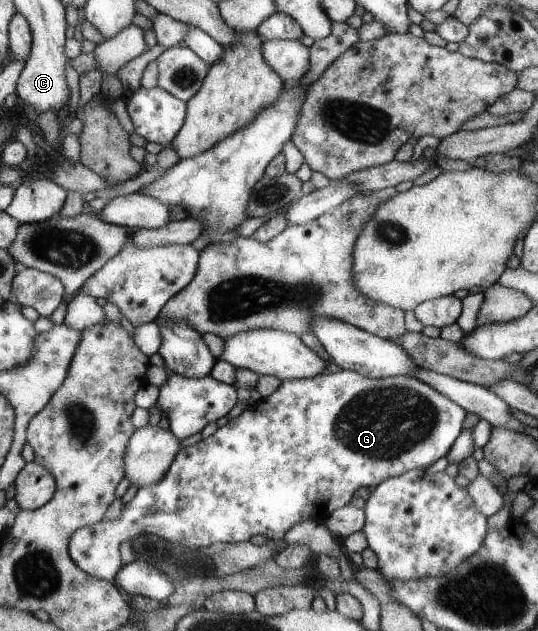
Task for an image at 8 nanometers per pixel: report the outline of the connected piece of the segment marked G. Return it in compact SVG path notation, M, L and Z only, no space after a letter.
M348 369L338 370L331 374L322 373L309 379L286 379L281 381L279 387L271 395L247 404L246 408L238 416L227 420L217 427L216 431L204 440L200 440L193 446L182 448L169 466L165 476L156 485L138 489L131 500L123 504L121 515L116 520L102 520L93 525L81 528L73 534L69 544L69 551L74 562L77 562L82 570L97 579L111 581L114 575L121 569L118 545L124 539L130 539L138 534L158 536L194 549L209 549L209 547L221 547L233 542L246 542L252 536L262 535L270 540L283 538L284 533L303 519L324 520L333 510L350 502L352 493L360 486L376 486L390 477L400 476L412 469L426 468L441 456L446 456L450 444L462 430L463 408L451 399L442 396L426 383L421 383L414 377L394 375L393 377L378 377L373 379L363 374L358 374Z

